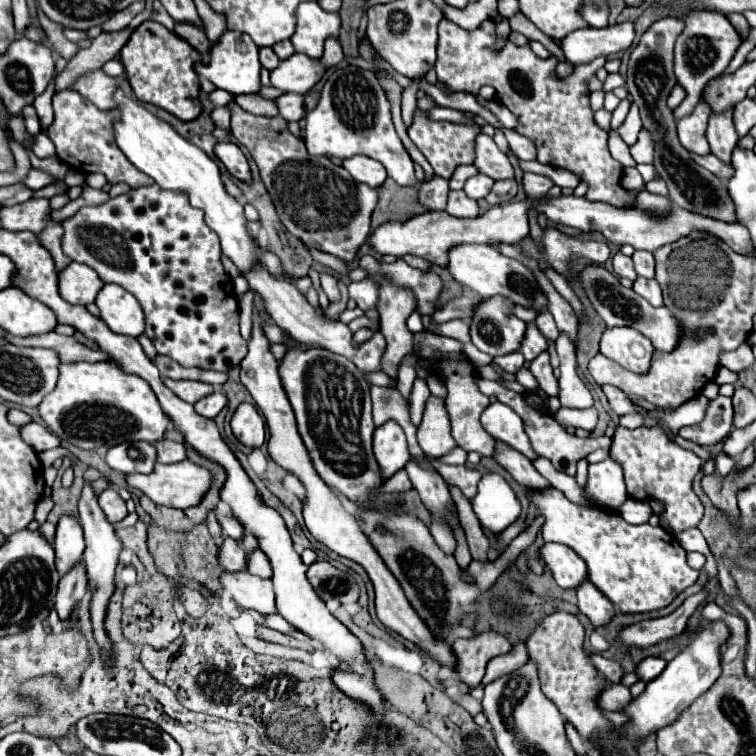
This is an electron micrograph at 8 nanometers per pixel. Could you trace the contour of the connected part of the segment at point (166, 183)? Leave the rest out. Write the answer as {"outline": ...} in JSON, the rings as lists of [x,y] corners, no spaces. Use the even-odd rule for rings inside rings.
{"outline":[[[122,91],[114,95],[120,111],[120,121],[116,123],[116,143],[122,149],[122,153],[146,175],[150,175],[162,189],[168,191],[182,191],[188,195],[190,205],[196,209],[204,211],[204,221],[206,225],[220,237],[222,245],[222,255],[226,255],[240,271],[240,275],[246,277],[248,271],[254,267],[264,267],[274,279],[282,279],[292,283],[300,293],[308,293],[312,287],[310,277],[290,277],[284,273],[282,263],[278,255],[274,255],[270,249],[262,247],[248,231],[246,227],[246,217],[244,217],[244,207],[228,195],[224,189],[224,183],[220,179],[220,169],[218,165],[196,145],[186,141],[182,135],[178,135],[166,121],[158,119],[156,115],[148,113],[136,99],[128,99]]]}

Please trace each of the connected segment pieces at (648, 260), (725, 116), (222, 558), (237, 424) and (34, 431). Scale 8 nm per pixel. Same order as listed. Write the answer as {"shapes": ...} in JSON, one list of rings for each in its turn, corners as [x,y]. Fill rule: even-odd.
{"shapes":[[[[634,251],[634,269],[640,277],[654,277],[654,255],[650,251]]],[[[726,111],[722,115],[712,115],[708,121],[708,143],[710,143],[710,153],[716,155],[722,163],[730,163],[730,155],[738,143],[738,133],[734,131],[734,123],[730,119],[732,111]]],[[[230,537],[224,539],[224,543],[218,547],[218,563],[226,569],[226,571],[238,571],[246,567],[246,549],[242,549],[242,545]]],[[[242,403],[230,421],[236,439],[246,447],[260,447],[264,443],[264,419],[254,405]]],[[[26,423],[20,427],[20,435],[22,441],[26,441],[34,451],[46,451],[46,449],[54,449],[60,445],[60,439],[50,433],[46,427],[38,425],[38,423]]]]}

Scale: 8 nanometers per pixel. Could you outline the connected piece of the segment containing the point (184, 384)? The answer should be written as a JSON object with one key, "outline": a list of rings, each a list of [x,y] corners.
{"outline":[[[164,379],[164,385],[174,391],[182,401],[186,403],[196,403],[198,399],[210,395],[214,391],[212,385],[202,383],[202,381],[174,381],[174,379]]]}

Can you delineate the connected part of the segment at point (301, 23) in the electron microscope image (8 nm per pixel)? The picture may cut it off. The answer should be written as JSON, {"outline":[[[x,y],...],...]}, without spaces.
{"outline":[[[316,1],[300,3],[296,9],[296,31],[290,37],[296,53],[304,53],[312,59],[320,59],[324,41],[332,35],[338,37],[340,17],[338,13],[326,13]]]}

